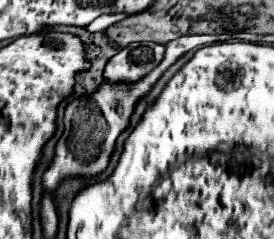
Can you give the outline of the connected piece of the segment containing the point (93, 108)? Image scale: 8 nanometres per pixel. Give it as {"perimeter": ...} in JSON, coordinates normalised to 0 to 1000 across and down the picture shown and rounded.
{"perimeter":[[[785,142],[661,151],[661,159],[609,184],[595,259],[558,293],[558,310],[529,318],[515,343],[500,343],[500,351],[398,351],[398,343],[376,343],[369,368],[339,402],[266,410],[252,427],[252,444],[237,452],[237,494],[230,494],[237,544],[230,544],[223,586],[208,594],[201,661],[157,728],[157,778],[193,803],[237,745],[274,745],[274,736],[339,745],[339,736],[361,736],[369,720],[383,720],[391,695],[398,695],[405,644],[420,628],[420,594],[427,594],[434,561],[471,527],[478,477],[493,469],[500,427],[558,377],[558,360],[595,318],[595,301],[617,276],[631,276],[668,226],[682,226],[690,209],[734,201],[748,184],[777,184],[777,176],[799,176],[799,151],[785,151]]]}

